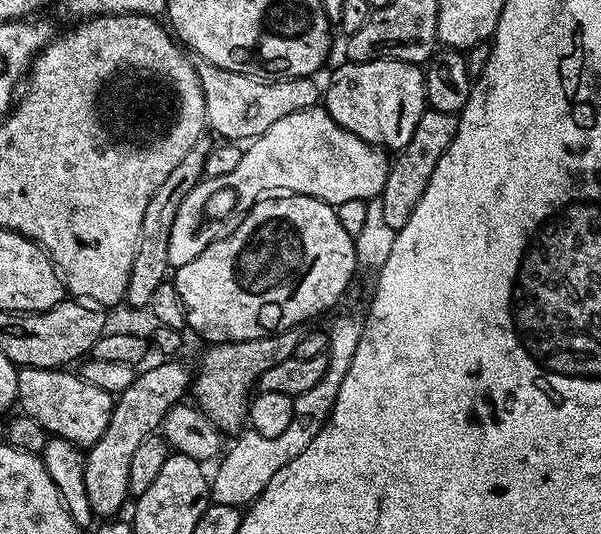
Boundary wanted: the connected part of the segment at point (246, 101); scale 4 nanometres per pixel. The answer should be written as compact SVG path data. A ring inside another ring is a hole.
M200 62L197 70L201 89L205 93L207 127L227 141L250 141L256 135L263 135L269 125L282 124L289 113L301 113L301 109L314 107L321 99L321 87L319 89L314 83L316 80L311 77L268 81L205 62Z

